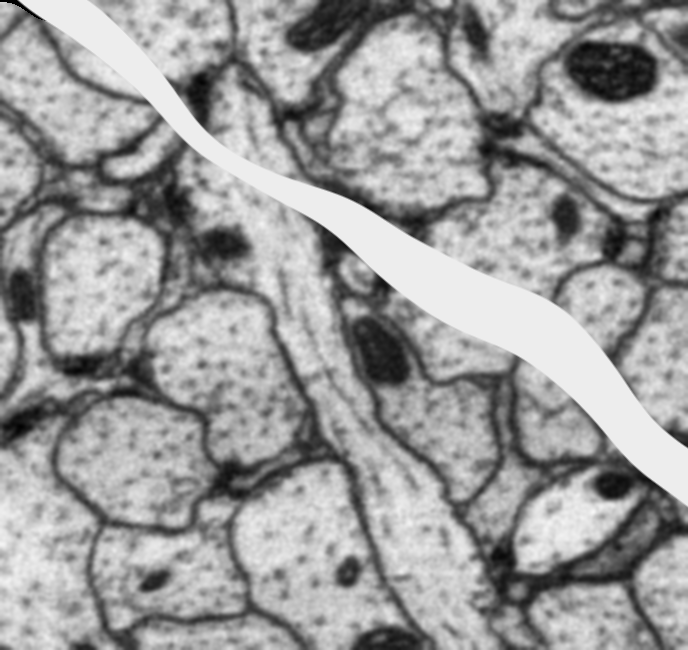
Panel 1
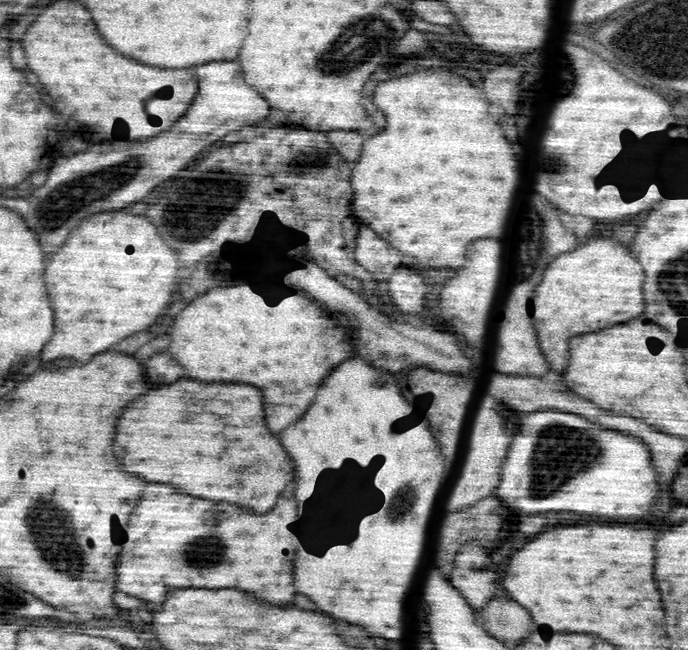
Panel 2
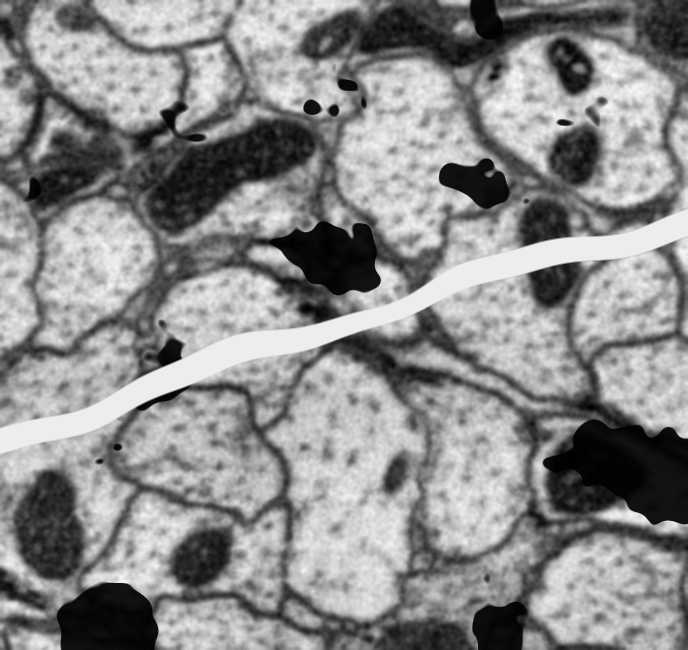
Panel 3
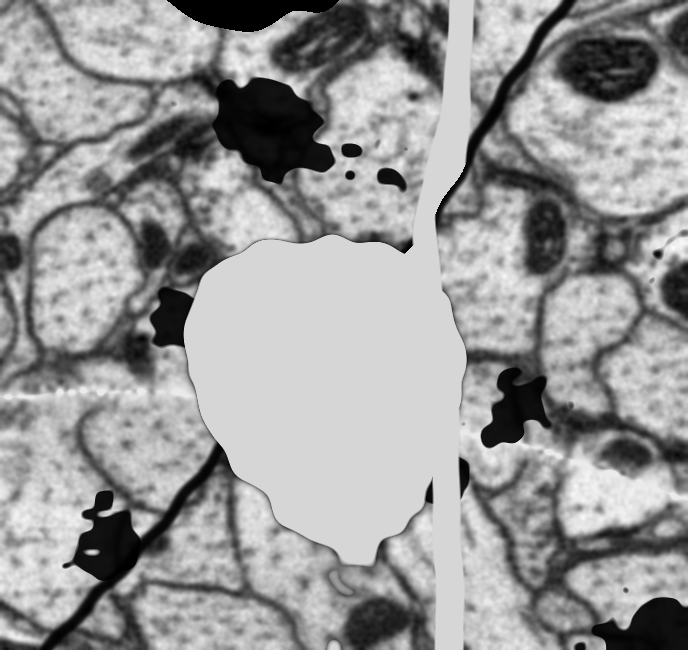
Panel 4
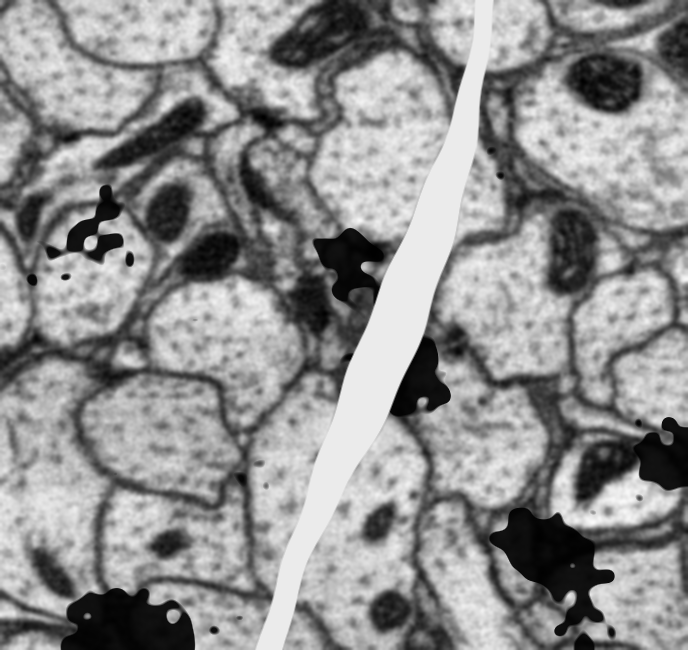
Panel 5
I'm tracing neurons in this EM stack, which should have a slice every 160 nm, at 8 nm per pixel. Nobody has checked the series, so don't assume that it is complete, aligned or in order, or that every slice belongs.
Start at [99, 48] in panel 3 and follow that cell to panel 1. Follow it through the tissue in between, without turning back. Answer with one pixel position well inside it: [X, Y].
[81, 125]

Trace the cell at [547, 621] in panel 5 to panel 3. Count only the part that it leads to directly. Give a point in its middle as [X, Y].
[530, 649]

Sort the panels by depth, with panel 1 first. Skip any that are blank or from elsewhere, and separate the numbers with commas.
1, 4, 5, 2, 3

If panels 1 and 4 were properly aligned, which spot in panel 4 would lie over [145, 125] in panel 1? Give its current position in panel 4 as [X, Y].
[132, 115]

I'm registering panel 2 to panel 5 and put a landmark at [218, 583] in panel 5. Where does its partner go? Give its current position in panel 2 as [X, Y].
[250, 591]

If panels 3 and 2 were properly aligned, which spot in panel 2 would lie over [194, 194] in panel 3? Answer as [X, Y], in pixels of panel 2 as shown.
[211, 208]

